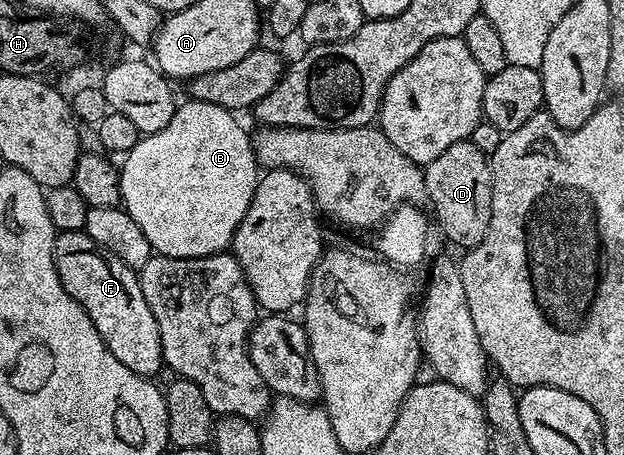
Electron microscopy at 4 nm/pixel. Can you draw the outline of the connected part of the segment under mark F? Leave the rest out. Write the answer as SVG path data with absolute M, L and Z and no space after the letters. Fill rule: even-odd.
M85 231L58 232L54 238L54 261L64 290L92 318L92 326L96 326L104 346L128 370L147 378L157 377L157 372L164 368L160 330L152 310L148 310L148 302L144 302L138 272L108 254L104 246L96 246Z

